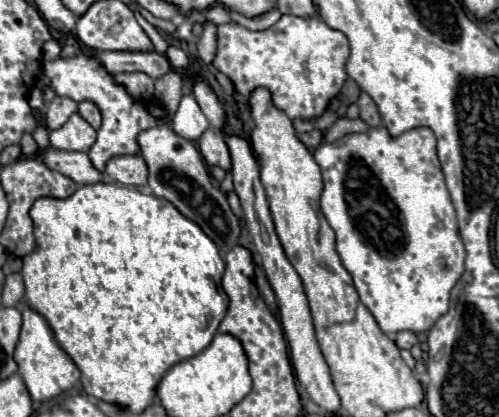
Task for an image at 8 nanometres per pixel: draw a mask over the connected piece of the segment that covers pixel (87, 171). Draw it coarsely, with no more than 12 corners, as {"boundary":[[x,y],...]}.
{"boundary":[[50,145],[38,157],[78,185],[98,183],[102,175],[86,153]]}

